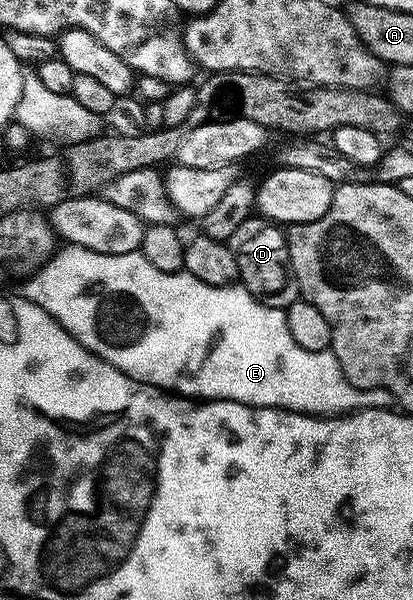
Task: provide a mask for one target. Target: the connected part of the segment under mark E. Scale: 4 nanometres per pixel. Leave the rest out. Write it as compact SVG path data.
M64 245L55 252L55 255L56 257L38 275L29 277L22 288L24 298L41 307L46 313L50 313L50 317L58 320L72 334L72 338L78 340L88 351L94 352L97 357L114 365L132 379L160 387L169 393L191 397L197 401L229 399L235 403L248 403L251 407L279 407L281 411L299 411L301 415L317 417L339 417L357 409L388 409L393 406L392 394L386 389L375 387L372 391L360 391L354 385L350 385L350 381L346 381L331 350L307 351L302 349L302 345L298 345L294 341L294 337L290 337L290 329L286 325L284 311L278 307L267 307L265 303L259 303L244 287L206 285L206 281L198 281L198 277L189 275L185 270L162 273L158 269L154 269L154 265L150 265L150 261L146 261L146 257L139 251L107 255L106 253L94 253L90 249Z

